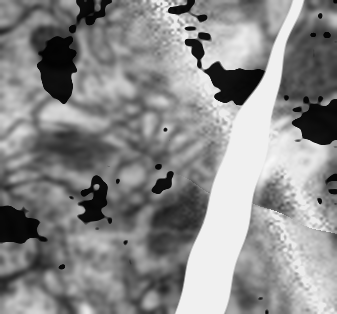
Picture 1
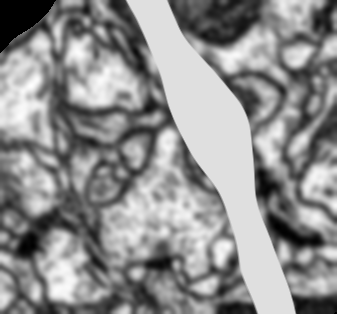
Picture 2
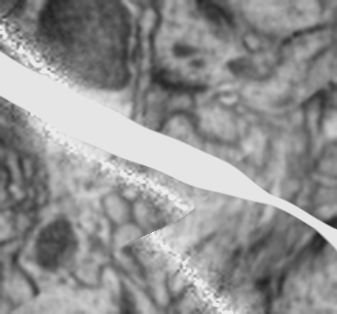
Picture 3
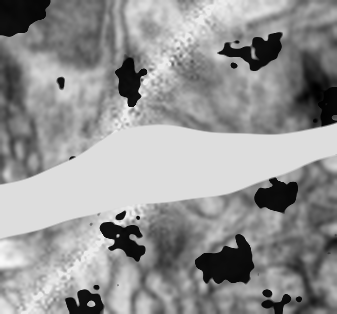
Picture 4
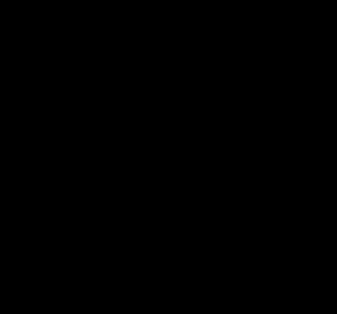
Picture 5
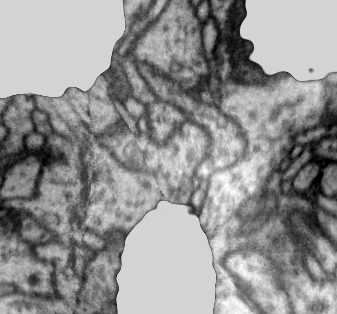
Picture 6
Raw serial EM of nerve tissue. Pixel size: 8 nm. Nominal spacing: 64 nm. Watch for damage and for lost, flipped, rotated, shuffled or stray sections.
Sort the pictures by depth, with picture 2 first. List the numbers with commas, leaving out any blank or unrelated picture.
2, 6, 3, 4, 1

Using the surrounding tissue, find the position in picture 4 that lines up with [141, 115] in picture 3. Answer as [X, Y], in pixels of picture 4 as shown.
[109, 95]

